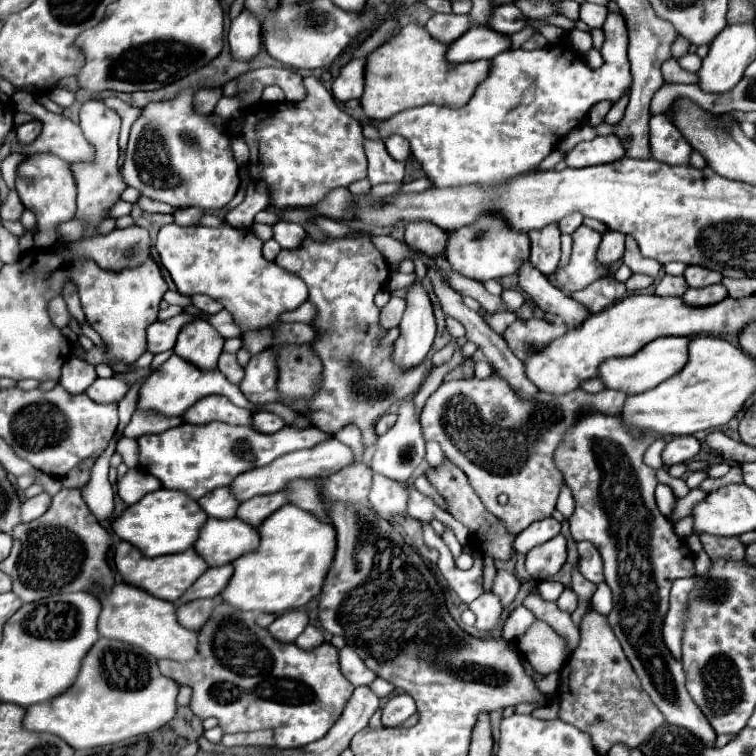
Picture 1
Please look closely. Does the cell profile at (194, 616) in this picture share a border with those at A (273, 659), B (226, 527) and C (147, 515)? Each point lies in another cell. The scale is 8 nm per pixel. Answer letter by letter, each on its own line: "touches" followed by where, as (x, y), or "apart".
A: touches (209, 616)
B: apart
C: apart

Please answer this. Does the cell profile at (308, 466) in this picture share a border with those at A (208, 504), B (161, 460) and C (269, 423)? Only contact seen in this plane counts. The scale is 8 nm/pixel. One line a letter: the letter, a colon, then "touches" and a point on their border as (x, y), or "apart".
A: touches (234, 494)
B: touches (280, 457)
C: apart

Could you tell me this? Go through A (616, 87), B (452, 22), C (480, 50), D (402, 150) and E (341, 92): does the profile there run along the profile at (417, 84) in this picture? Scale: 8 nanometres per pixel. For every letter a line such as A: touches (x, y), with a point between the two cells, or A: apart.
A: touches (437, 104)
B: touches (434, 37)
C: touches (461, 62)
D: apart
E: touches (363, 78)

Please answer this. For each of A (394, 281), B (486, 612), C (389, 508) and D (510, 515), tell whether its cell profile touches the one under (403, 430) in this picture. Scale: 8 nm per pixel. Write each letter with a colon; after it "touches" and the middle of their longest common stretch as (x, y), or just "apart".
A: apart
B: apart
C: touches (385, 476)
D: touches (421, 426)

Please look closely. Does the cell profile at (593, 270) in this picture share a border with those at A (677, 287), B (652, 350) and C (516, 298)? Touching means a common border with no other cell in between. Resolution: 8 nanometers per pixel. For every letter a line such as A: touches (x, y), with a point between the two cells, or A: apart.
A: apart
B: apart
C: apart

